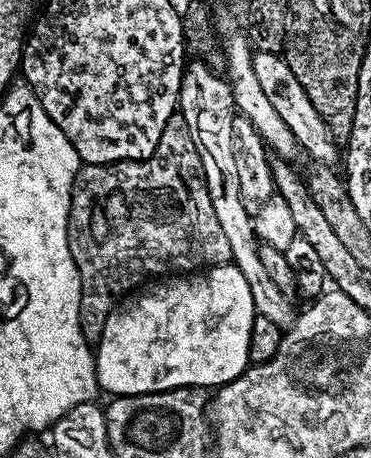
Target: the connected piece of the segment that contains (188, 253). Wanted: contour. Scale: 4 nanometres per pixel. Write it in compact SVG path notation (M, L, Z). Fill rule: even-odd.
M173 114L167 121L167 125L163 125L163 137L150 159L124 159L121 163L87 163L82 166L73 182L73 196L69 202L69 248L71 249L71 257L77 266L77 272L81 278L79 329L90 345L96 345L101 340L103 325L114 307L118 306L119 301L124 300L134 289L140 288L142 286L140 283L144 279L149 279L152 275L165 277L170 273L193 273L198 269L218 267L232 260L231 244L228 243L227 236L223 234L223 228L219 226L219 221L215 217L215 208L211 206L211 193L207 193L207 181L203 173L203 161L199 157L195 141L191 141L191 129L187 129L187 121L181 114Z

